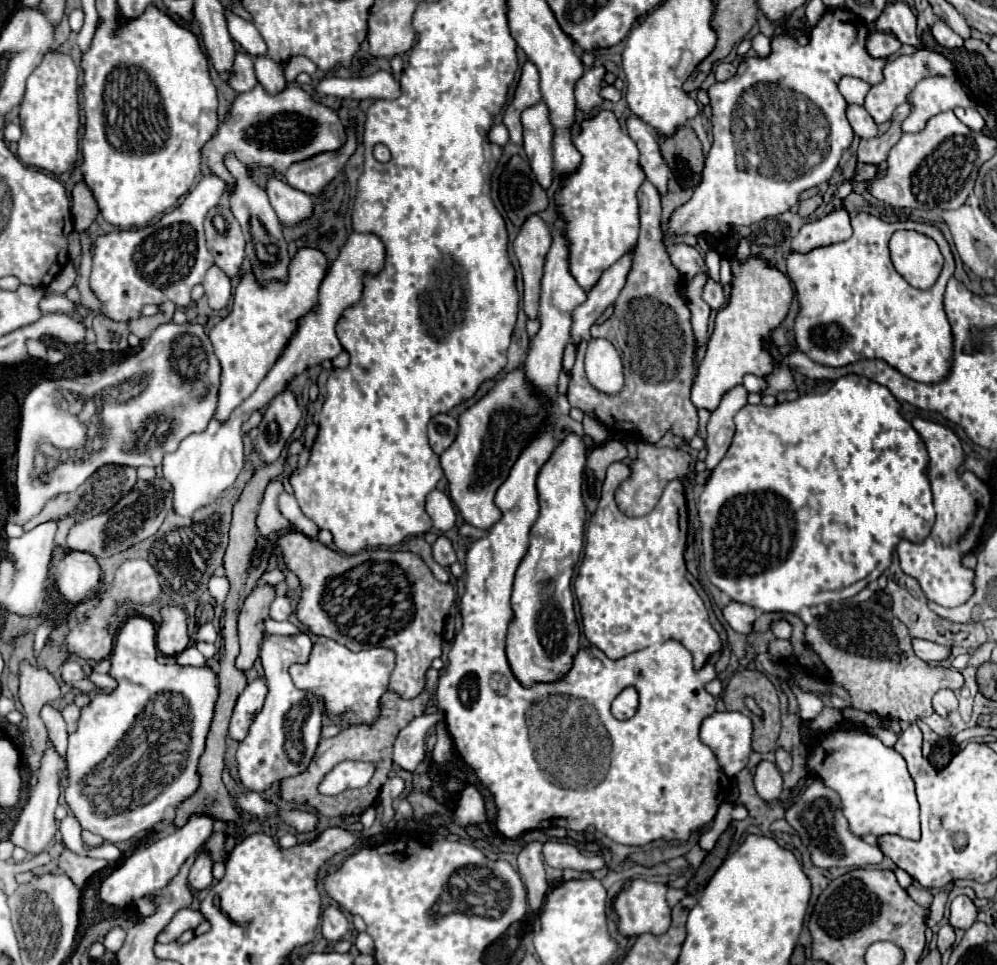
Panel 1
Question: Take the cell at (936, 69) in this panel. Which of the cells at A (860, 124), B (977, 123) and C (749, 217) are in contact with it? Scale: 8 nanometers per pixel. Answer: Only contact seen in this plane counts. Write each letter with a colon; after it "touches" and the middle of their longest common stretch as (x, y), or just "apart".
A: touches (871, 116)
B: apart
C: touches (882, 73)

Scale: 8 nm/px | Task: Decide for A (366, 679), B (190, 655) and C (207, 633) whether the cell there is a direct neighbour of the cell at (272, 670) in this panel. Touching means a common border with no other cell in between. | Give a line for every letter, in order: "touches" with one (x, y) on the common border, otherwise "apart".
A: touches (306, 689)
B: apart
C: apart

